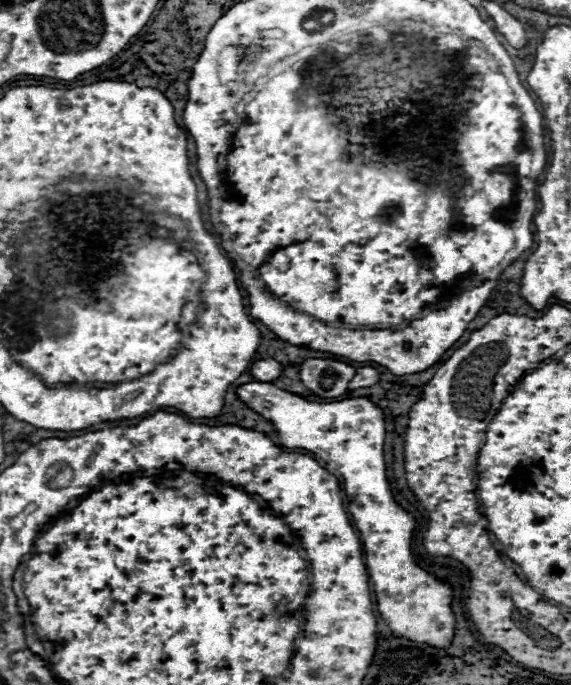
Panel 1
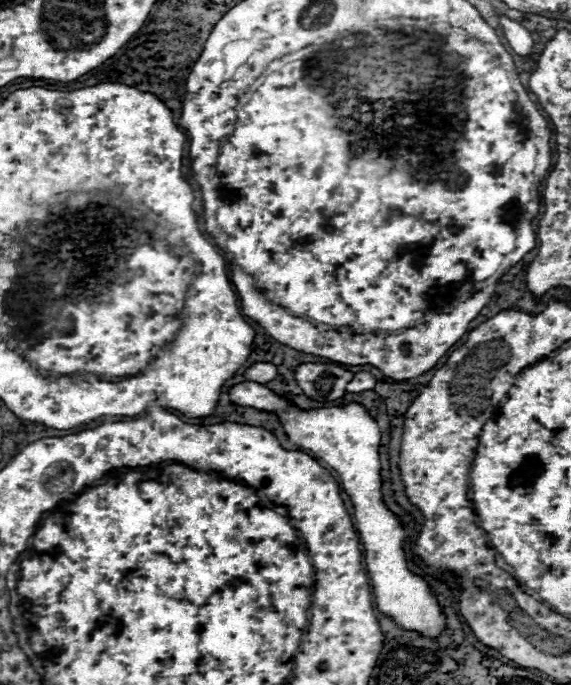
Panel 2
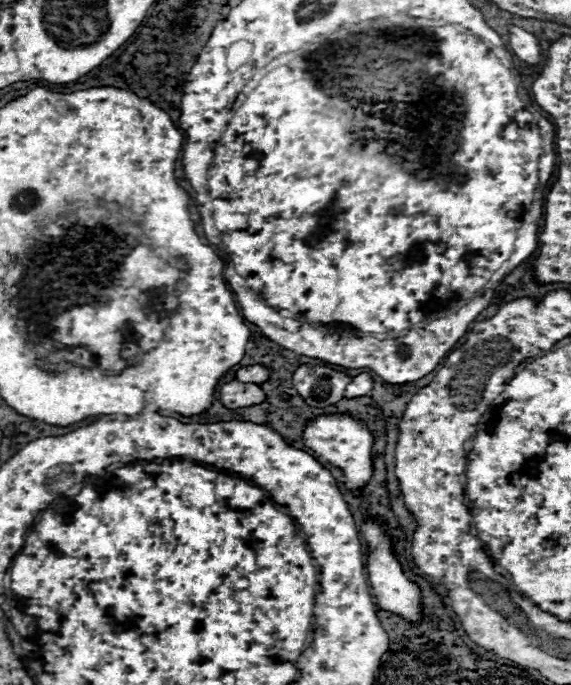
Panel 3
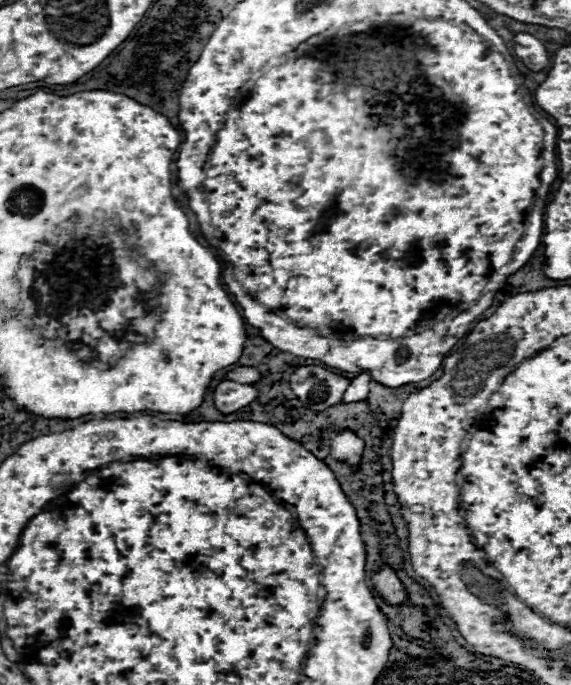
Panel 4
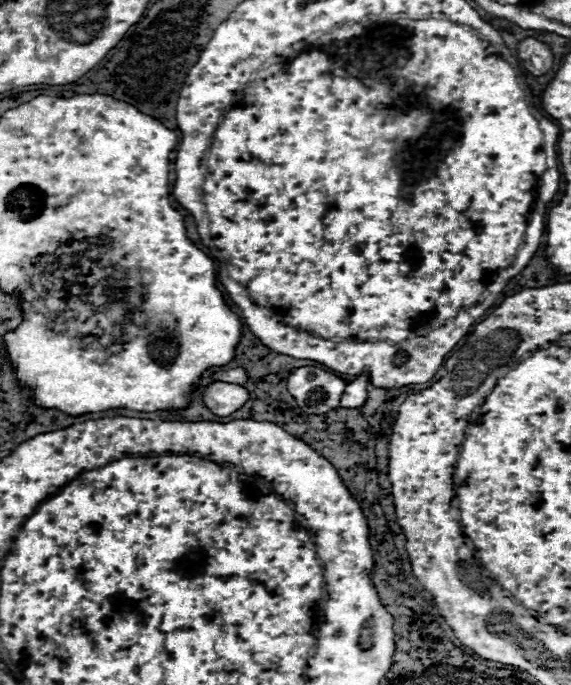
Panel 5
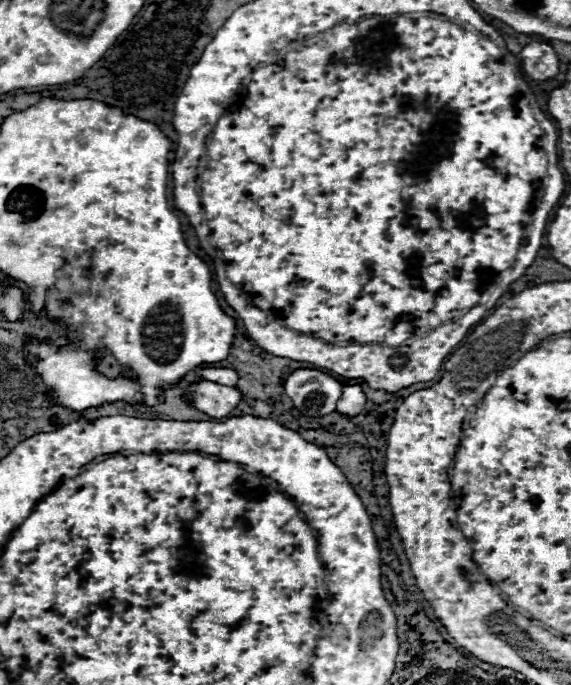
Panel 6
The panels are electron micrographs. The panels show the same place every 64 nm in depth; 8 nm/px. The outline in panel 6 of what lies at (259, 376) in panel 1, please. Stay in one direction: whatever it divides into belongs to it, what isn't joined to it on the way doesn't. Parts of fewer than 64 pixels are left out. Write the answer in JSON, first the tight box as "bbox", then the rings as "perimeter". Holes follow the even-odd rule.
{"bbox":[198,368,238,386],"perimeter":[[[200,368],[198,376],[202,380],[210,380],[216,384],[226,384],[226,386],[234,386],[238,380],[238,374],[232,368]]]}

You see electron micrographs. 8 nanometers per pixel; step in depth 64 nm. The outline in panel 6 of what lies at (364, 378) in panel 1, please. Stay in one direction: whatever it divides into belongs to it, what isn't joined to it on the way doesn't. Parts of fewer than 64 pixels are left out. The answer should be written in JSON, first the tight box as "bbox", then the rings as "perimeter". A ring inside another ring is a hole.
{"bbox":[336,384,366,418],"perimeter":[[[360,384],[344,386],[342,396],[340,396],[340,402],[336,406],[336,412],[354,418],[354,416],[358,416],[362,412],[364,404],[366,404],[366,396],[364,396],[364,390],[362,390]]]}

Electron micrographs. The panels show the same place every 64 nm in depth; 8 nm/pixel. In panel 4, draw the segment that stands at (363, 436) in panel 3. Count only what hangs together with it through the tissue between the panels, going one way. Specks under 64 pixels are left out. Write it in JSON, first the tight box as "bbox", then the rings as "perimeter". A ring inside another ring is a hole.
{"bbox":[322,430,364,468],"perimeter":[[[344,430],[340,434],[332,434],[328,436],[326,440],[322,440],[324,446],[330,450],[330,454],[338,460],[348,460],[354,468],[358,466],[360,462],[360,456],[362,456],[362,450],[364,450],[364,440],[362,438],[356,438],[354,432],[350,430]]]}

